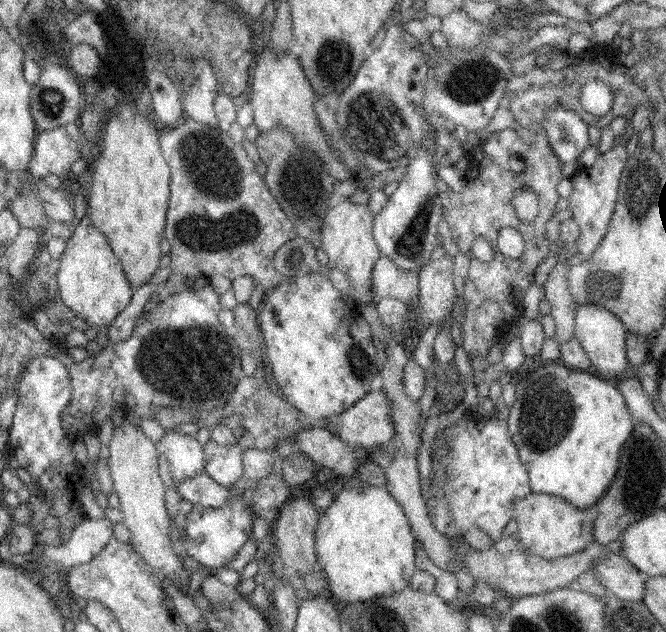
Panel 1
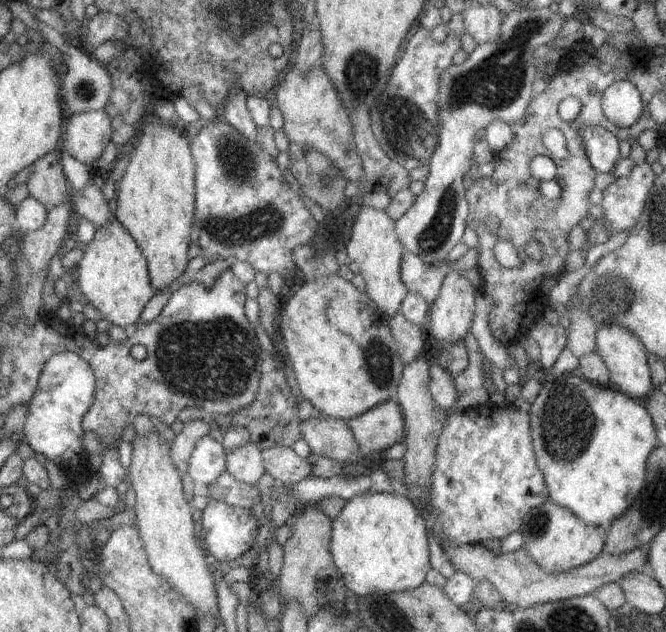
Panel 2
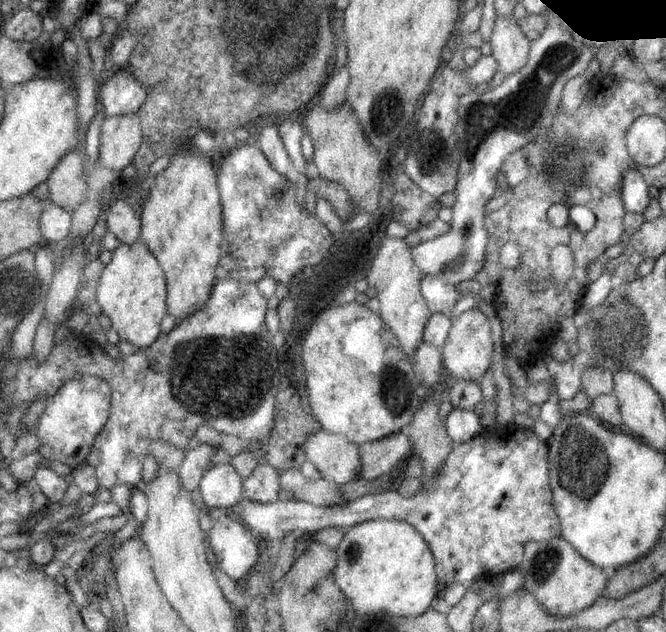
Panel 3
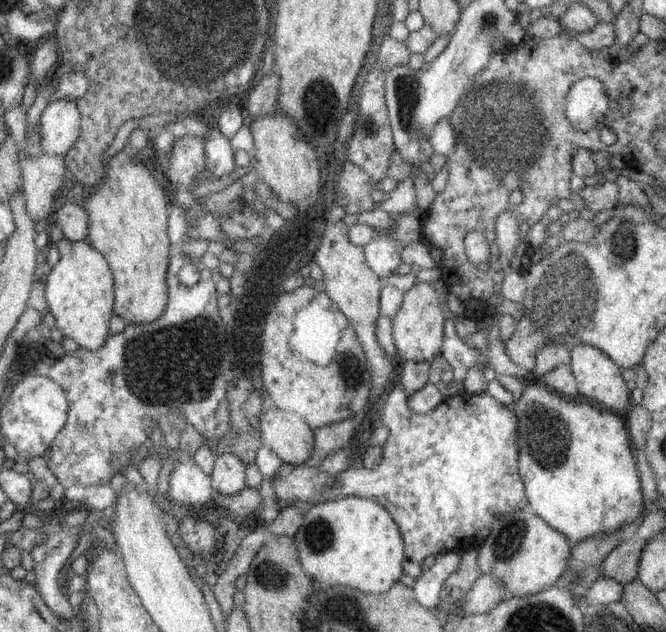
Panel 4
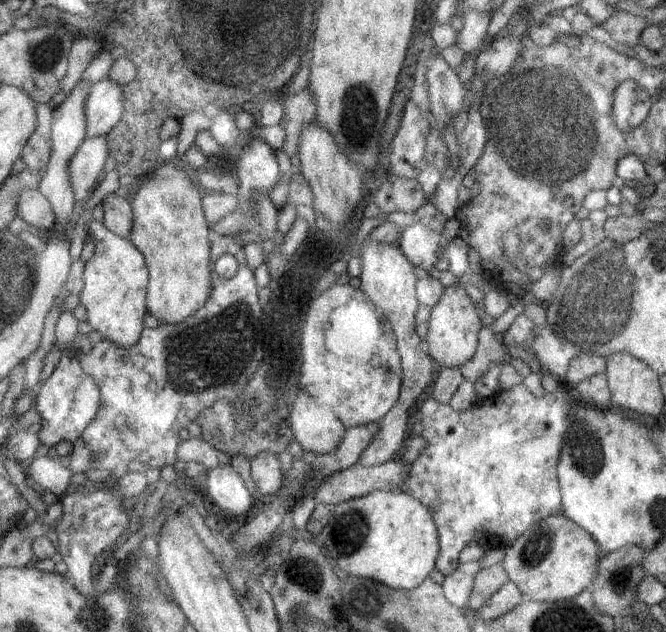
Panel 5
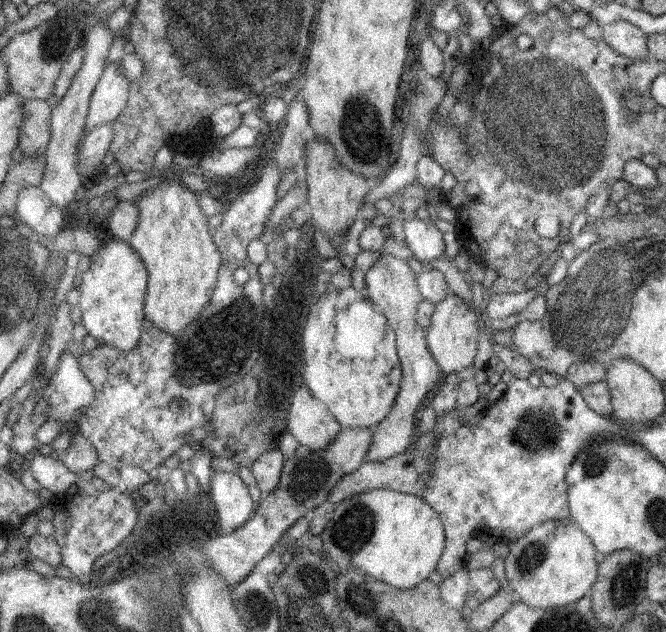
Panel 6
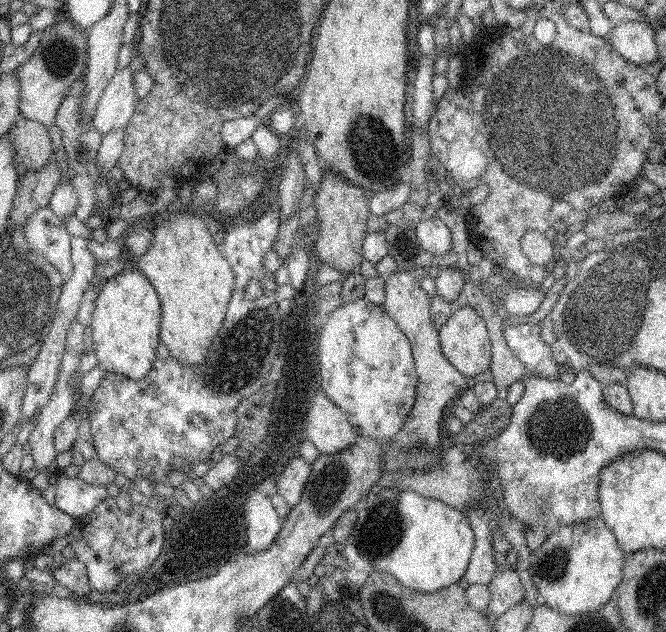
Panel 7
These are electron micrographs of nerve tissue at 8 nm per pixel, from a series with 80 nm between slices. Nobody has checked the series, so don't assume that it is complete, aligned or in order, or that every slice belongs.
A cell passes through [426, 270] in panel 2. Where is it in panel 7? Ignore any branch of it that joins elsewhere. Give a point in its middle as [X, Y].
[433, 236]

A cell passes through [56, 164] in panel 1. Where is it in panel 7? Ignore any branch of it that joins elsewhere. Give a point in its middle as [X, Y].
[117, 105]

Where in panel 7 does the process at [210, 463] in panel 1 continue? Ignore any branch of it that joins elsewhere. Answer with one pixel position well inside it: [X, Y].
[289, 483]

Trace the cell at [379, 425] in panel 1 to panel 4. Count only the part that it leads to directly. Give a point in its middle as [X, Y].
[335, 437]

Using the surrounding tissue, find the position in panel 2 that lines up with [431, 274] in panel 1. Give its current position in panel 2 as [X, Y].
[452, 277]

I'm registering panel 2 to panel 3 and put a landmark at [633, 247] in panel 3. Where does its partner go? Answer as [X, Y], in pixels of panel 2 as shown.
[612, 210]

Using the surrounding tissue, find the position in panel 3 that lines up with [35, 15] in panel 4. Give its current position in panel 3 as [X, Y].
[107, 16]

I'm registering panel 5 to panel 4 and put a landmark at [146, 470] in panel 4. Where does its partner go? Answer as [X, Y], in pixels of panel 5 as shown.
[178, 462]

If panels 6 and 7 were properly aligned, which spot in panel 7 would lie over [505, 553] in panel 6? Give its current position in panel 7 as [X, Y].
[531, 553]

